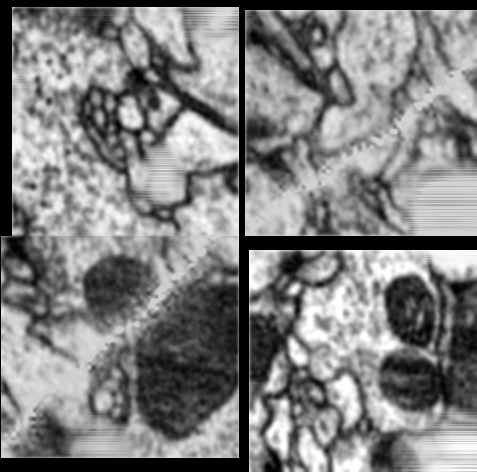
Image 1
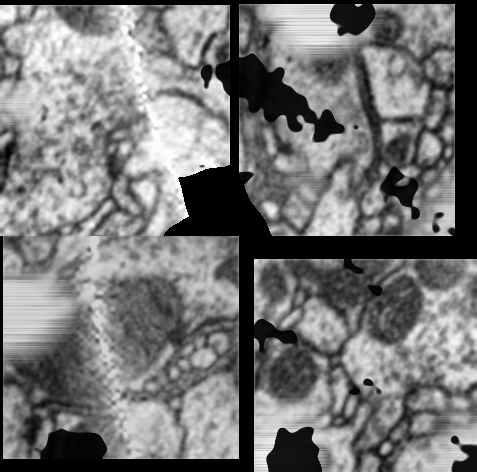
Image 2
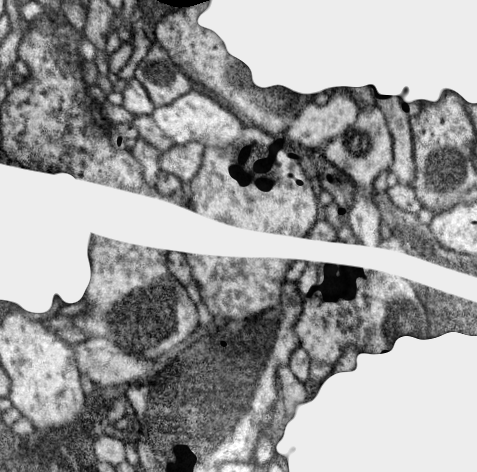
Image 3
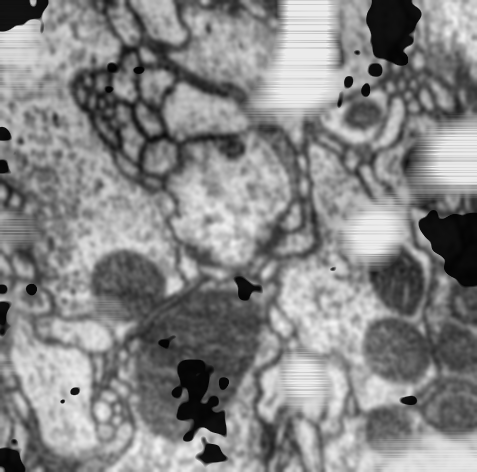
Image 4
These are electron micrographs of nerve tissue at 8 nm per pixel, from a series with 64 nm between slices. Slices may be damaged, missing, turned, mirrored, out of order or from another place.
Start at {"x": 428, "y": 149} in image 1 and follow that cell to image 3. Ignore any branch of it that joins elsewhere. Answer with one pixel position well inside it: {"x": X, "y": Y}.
{"x": 444, "y": 139}

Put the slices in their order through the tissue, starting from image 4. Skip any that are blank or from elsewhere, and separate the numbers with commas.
4, 1, 2, 3

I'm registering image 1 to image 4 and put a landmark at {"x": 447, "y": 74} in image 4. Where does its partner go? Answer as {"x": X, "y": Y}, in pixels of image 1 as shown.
{"x": 464, "y": 102}

